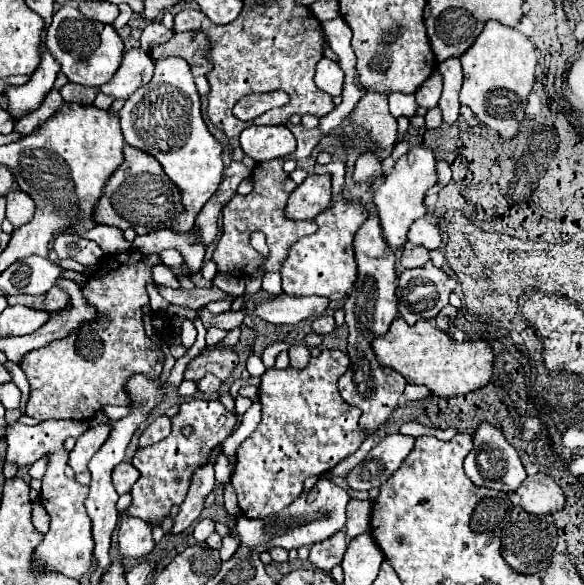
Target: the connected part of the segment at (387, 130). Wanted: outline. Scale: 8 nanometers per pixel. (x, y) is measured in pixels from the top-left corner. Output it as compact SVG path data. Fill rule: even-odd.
M368 92L364 98L360 98L352 114L352 120L354 124L344 130L348 138L354 138L354 126L364 126L370 130L370 138L382 148L378 152L380 160L390 156L392 146L396 142L396 118L388 110L386 94Z

